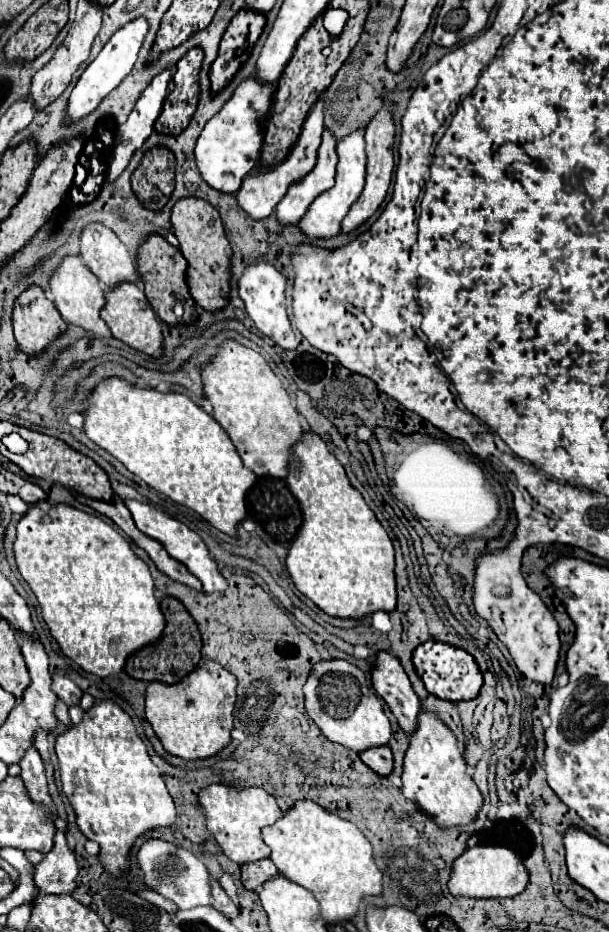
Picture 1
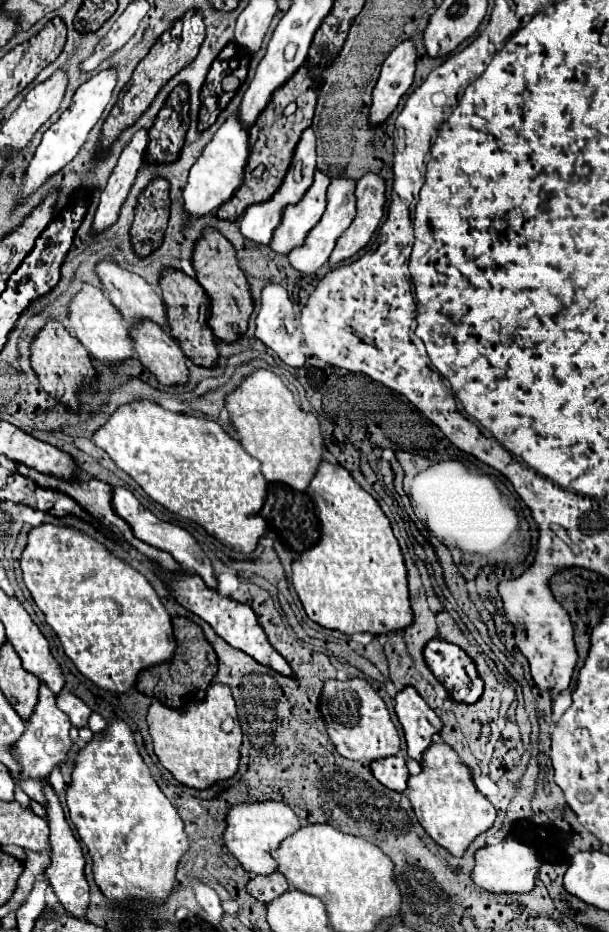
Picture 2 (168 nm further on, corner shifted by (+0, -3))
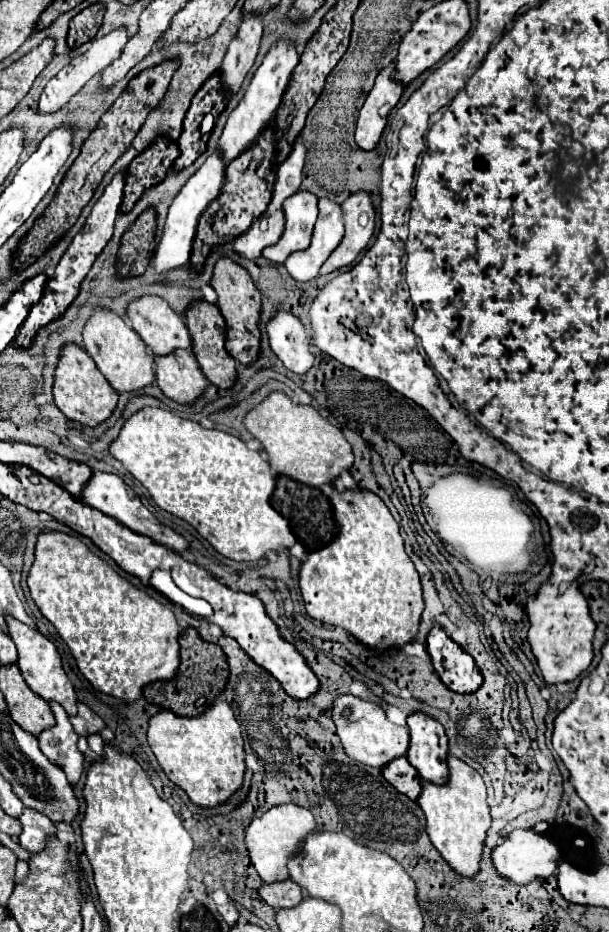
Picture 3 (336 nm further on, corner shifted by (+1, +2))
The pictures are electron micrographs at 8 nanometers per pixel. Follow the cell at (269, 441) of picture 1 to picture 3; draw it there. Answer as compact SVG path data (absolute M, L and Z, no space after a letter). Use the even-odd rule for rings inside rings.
M273 392L257 408L253 408L245 418L245 426L263 444L263 450L269 456L273 470L291 476L293 480L299 480L307 486L331 484L343 470L351 470L353 466L353 450L343 432L335 428L329 420L325 420L313 406L295 406L283 392Z

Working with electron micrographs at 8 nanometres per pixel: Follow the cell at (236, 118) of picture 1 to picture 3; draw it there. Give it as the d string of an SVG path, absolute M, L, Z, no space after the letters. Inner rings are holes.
M219 152L211 154L205 164L195 172L195 176L189 178L189 182L181 188L181 192L177 194L177 198L173 200L173 204L169 206L169 214L167 214L167 222L163 228L163 234L157 242L155 248L155 260L153 260L153 268L157 274L173 270L173 268L181 268L189 262L191 258L191 250L193 250L193 240L195 240L195 232L197 232L197 222L199 216L205 212L205 208L215 200L215 196L219 196L223 180L225 180L225 166Z

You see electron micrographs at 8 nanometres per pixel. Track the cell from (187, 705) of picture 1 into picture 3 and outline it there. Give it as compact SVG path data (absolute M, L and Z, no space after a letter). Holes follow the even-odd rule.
M217 700L199 718L181 718L161 710L149 720L147 742L165 776L201 808L215 808L227 802L243 786L243 738L231 706L223 700Z

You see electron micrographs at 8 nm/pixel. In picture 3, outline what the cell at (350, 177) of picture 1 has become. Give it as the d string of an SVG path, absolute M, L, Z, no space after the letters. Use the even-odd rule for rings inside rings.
M321 198L319 200L319 216L313 228L311 246L303 252L293 252L285 268L297 282L309 282L319 274L319 268L329 258L329 254L339 246L343 238L343 216L341 206Z

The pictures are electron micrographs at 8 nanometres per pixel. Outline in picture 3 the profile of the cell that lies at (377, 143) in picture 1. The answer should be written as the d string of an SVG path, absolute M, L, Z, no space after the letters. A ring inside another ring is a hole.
M357 192L349 196L341 208L345 220L345 236L341 244L333 250L333 254L327 258L327 262L321 266L321 276L351 266L361 254L361 250L367 246L375 230L375 210L371 206L369 194Z

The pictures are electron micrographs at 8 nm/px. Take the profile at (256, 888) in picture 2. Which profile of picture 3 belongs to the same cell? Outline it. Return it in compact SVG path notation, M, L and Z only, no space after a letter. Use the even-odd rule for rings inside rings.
M285 880L277 884L265 884L259 890L259 896L271 908L293 908L303 900L303 890L293 880Z

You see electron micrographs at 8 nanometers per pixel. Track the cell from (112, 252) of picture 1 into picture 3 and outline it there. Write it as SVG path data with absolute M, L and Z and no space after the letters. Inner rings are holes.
M143 296L129 304L129 322L133 330L157 356L167 356L179 348L191 350L191 334L183 318L159 296Z

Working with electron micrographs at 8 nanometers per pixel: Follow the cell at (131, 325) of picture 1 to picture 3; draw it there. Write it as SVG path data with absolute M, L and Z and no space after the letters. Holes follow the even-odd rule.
M177 350L169 356L155 356L157 386L177 404L193 404L209 386L193 352Z

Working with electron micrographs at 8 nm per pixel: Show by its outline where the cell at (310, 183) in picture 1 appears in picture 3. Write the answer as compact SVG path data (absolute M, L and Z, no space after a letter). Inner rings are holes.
M297 192L283 202L287 218L285 232L275 246L263 250L263 256L273 264L283 264L289 254L309 248L311 232L317 220L317 198L309 192Z

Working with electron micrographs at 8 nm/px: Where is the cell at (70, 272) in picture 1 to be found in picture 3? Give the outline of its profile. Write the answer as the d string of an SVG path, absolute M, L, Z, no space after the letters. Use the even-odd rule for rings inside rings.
M93 310L91 320L83 328L83 342L99 372L117 392L135 392L155 382L155 354L127 322L111 310Z

